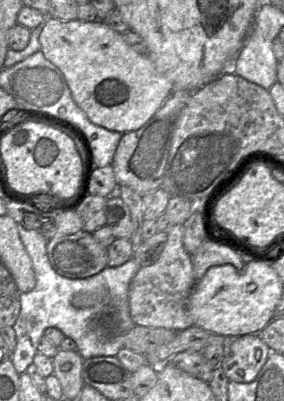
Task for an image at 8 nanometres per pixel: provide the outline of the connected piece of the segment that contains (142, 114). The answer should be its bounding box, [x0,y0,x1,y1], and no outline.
[39,16,173,134]

